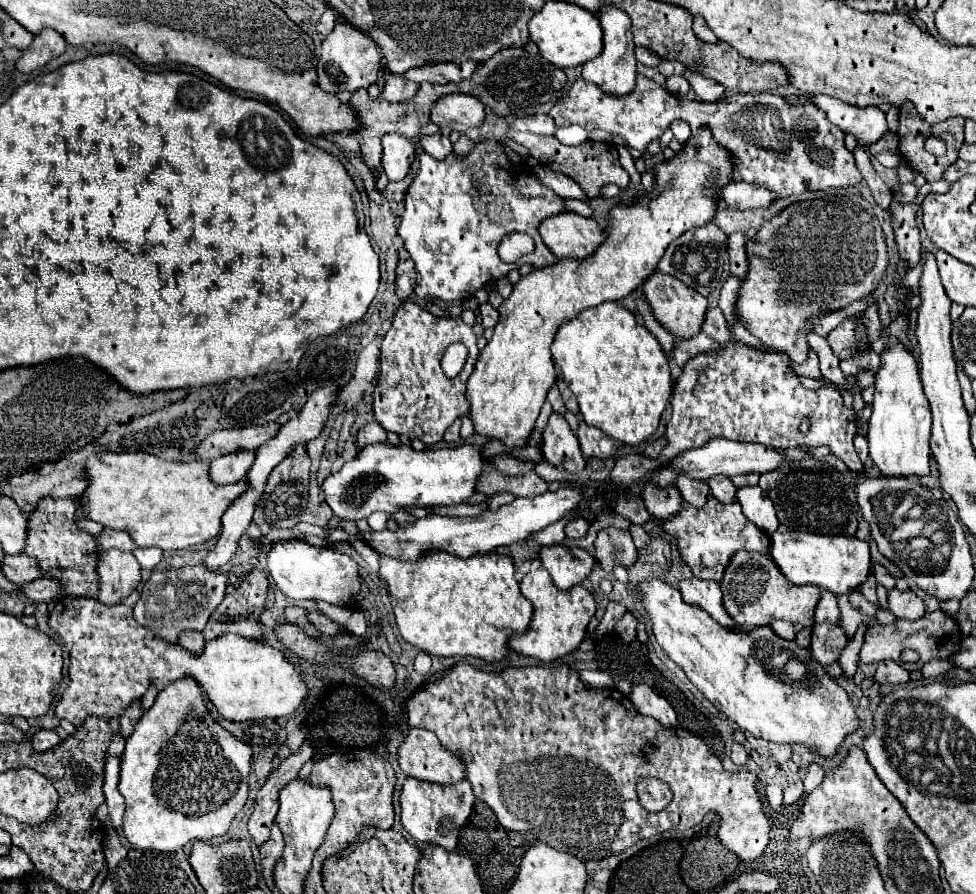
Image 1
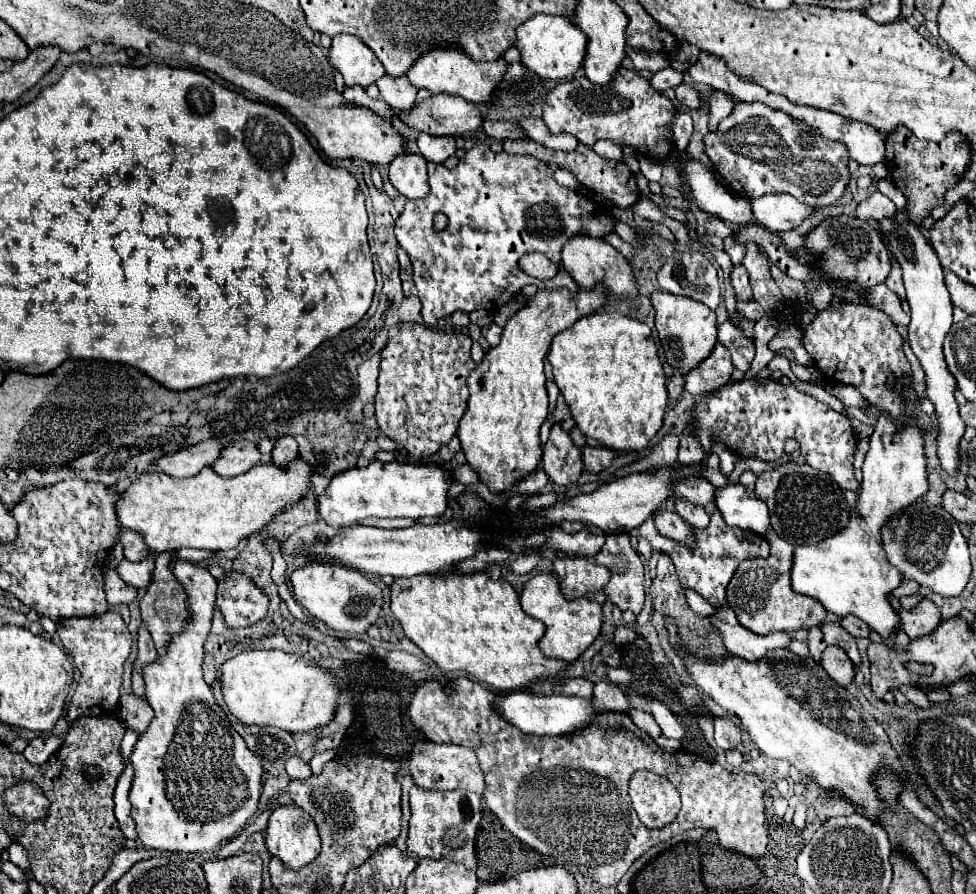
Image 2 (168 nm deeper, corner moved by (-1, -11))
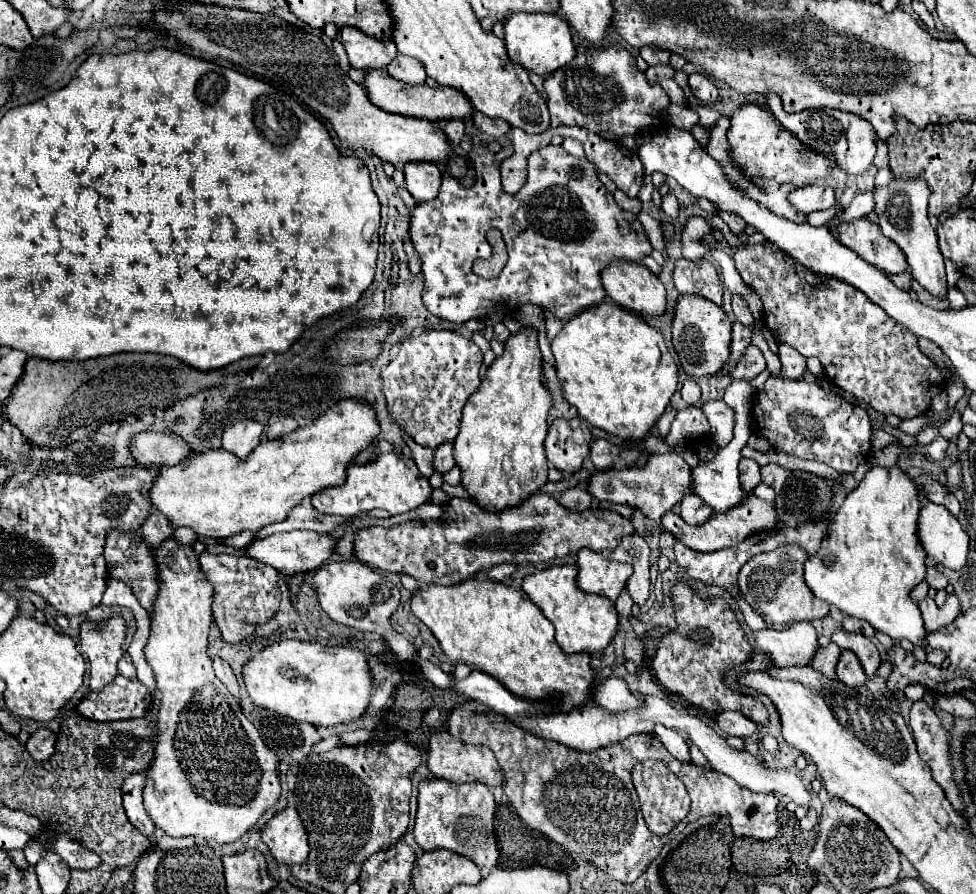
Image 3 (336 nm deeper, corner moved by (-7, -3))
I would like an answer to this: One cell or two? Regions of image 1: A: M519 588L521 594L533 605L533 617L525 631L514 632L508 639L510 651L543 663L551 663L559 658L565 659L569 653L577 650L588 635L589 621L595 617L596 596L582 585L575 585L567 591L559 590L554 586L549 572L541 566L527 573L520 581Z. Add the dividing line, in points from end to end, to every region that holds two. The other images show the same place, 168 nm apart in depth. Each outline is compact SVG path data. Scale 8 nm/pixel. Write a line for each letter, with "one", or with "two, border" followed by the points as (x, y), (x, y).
A: one

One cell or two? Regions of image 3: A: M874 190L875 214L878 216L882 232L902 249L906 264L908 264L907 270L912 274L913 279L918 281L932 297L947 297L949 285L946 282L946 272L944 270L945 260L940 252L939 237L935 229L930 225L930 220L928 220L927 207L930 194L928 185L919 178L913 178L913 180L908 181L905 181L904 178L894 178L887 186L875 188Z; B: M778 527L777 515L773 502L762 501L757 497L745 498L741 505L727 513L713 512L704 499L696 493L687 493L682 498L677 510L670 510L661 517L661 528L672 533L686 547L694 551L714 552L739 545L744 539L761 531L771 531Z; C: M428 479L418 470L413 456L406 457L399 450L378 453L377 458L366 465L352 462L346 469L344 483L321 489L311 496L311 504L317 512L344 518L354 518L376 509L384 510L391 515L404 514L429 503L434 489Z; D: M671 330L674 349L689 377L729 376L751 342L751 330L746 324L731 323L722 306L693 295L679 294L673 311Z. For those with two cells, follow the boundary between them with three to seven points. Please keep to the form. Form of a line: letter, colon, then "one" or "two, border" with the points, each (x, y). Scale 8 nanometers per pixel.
A: one
B: two, border (677, 509), (678, 513), (689, 524), (701, 524), (713, 512)
C: one
D: two, border (733, 324), (728, 347), (729, 355), (715, 374)

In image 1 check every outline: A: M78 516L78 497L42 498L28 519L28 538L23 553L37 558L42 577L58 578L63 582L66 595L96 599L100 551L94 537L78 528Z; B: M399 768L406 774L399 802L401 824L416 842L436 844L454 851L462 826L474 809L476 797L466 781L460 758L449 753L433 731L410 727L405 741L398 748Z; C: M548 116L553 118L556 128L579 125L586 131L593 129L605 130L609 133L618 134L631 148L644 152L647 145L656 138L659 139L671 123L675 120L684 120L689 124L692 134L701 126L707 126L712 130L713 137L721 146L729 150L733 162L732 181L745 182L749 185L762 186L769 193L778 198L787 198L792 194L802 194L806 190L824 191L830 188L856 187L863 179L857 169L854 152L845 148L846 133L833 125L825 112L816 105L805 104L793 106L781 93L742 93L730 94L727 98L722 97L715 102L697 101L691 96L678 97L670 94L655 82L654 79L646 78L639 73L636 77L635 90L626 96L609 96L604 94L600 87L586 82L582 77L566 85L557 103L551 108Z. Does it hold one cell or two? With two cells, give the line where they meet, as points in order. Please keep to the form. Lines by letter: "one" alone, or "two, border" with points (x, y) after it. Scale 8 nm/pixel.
A: one
B: two, border (408, 777), (416, 777), (436, 783), (454, 783), (463, 779)
C: one

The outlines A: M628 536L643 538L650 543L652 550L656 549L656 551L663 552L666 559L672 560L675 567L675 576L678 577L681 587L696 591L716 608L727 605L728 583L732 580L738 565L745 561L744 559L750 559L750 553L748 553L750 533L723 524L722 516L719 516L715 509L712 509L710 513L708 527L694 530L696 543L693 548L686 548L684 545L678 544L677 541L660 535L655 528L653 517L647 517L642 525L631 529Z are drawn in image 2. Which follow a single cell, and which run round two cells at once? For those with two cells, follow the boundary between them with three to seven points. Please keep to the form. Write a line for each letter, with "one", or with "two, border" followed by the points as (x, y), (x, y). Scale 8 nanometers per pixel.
A: one

